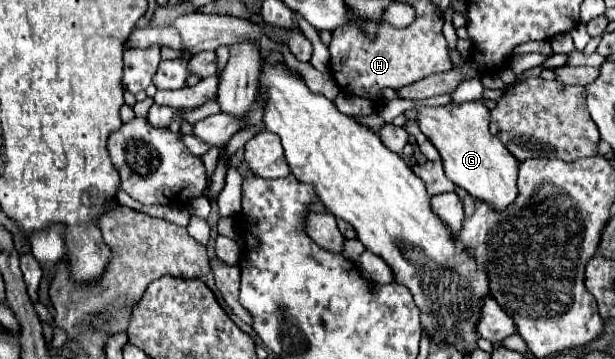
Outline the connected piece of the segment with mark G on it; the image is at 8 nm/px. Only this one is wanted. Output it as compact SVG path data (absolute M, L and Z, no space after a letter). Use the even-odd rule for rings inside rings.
M483 101L455 103L447 105L415 107L421 133L435 145L443 159L443 167L447 177L469 191L473 197L497 207L505 209L517 197L517 167L519 161L505 149L505 145L489 133L489 109Z

